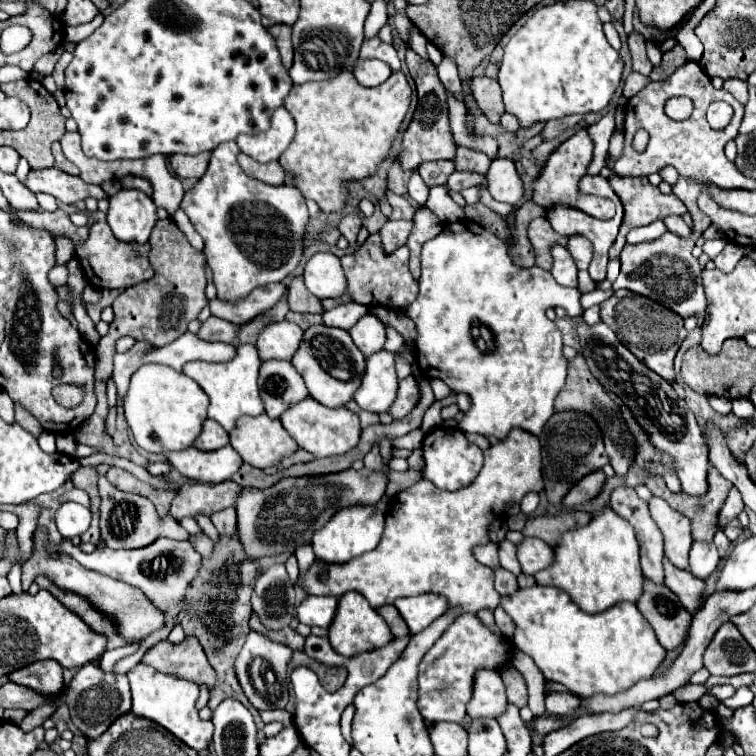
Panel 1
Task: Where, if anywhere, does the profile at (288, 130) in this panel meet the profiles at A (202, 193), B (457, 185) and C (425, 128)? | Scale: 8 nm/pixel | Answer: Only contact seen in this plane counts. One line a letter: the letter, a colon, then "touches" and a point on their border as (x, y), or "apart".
A: touches (238, 146)
B: apart
C: apart

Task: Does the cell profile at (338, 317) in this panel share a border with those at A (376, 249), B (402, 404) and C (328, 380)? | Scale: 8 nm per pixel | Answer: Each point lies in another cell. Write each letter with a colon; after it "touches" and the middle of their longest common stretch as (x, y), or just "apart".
A: touches (361, 303)
B: apart
C: touches (335, 326)

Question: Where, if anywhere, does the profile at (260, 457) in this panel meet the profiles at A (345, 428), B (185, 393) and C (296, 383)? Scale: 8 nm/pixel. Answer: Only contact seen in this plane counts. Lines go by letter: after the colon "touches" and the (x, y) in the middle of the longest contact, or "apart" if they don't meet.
A: touches (289, 434)
B: apart
C: touches (271, 418)

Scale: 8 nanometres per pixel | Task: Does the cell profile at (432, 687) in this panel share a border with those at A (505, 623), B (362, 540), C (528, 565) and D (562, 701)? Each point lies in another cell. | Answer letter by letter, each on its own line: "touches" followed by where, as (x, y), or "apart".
A: touches (505, 636)
B: apart
C: apart
D: apart

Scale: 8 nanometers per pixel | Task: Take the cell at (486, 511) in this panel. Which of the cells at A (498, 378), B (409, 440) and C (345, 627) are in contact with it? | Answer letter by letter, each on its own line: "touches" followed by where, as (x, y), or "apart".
A: touches (520, 429)
B: apart
C: touches (362, 595)

